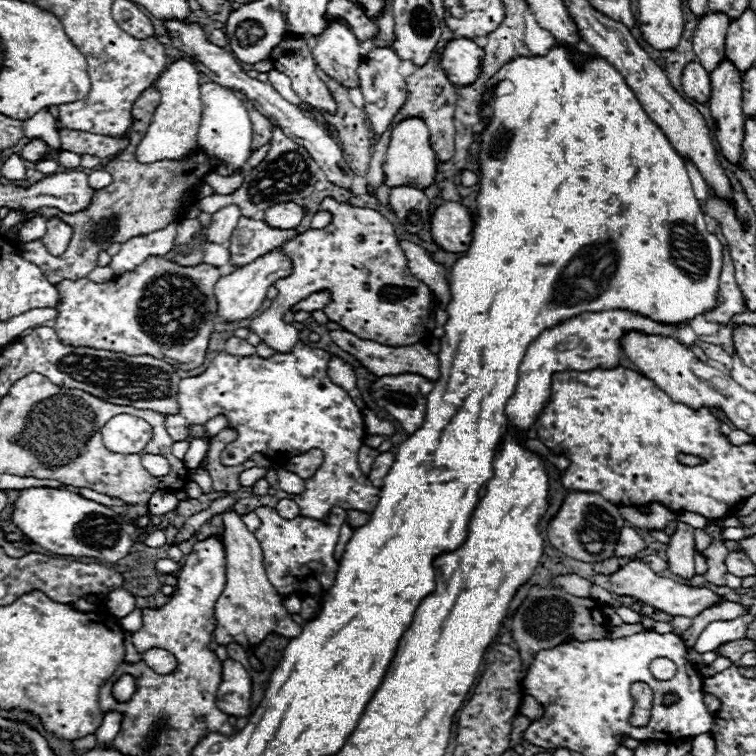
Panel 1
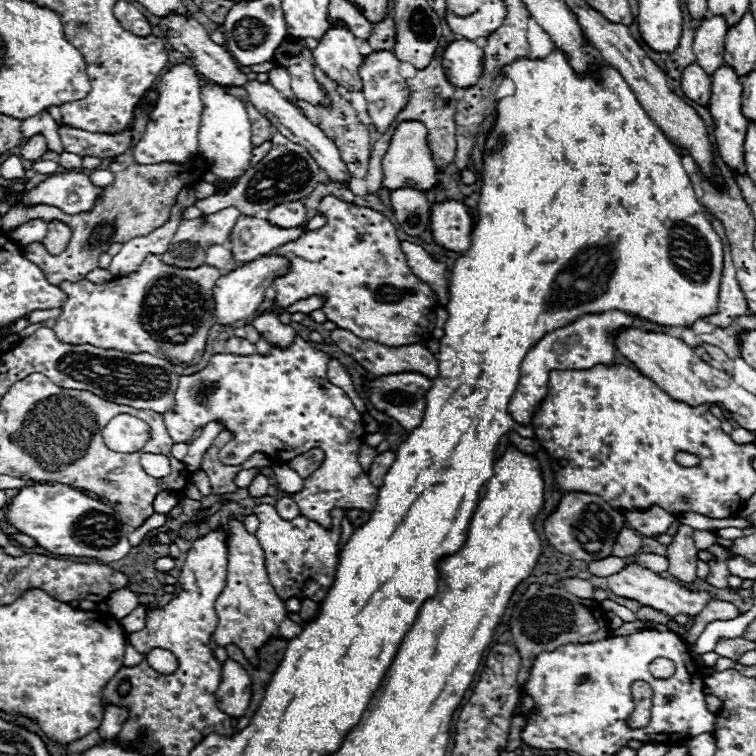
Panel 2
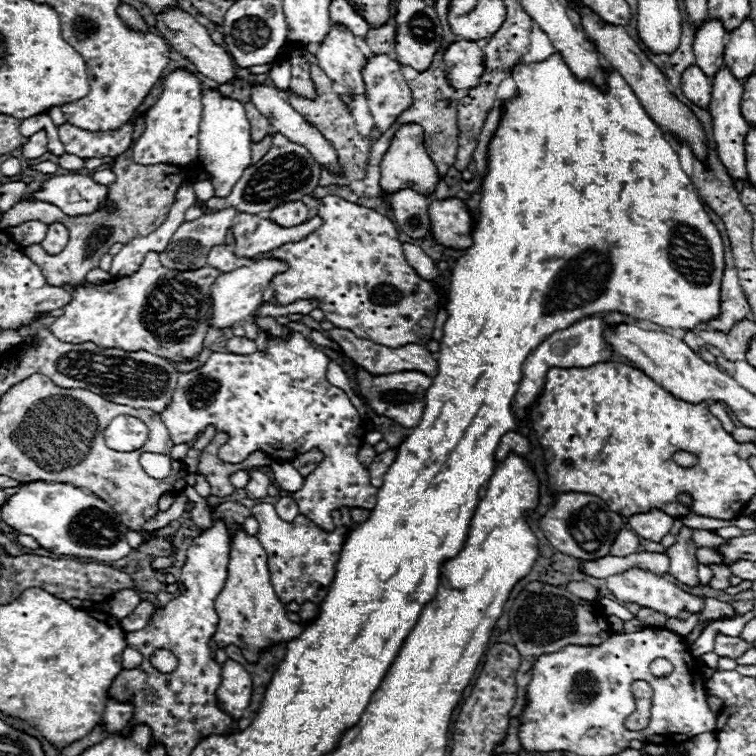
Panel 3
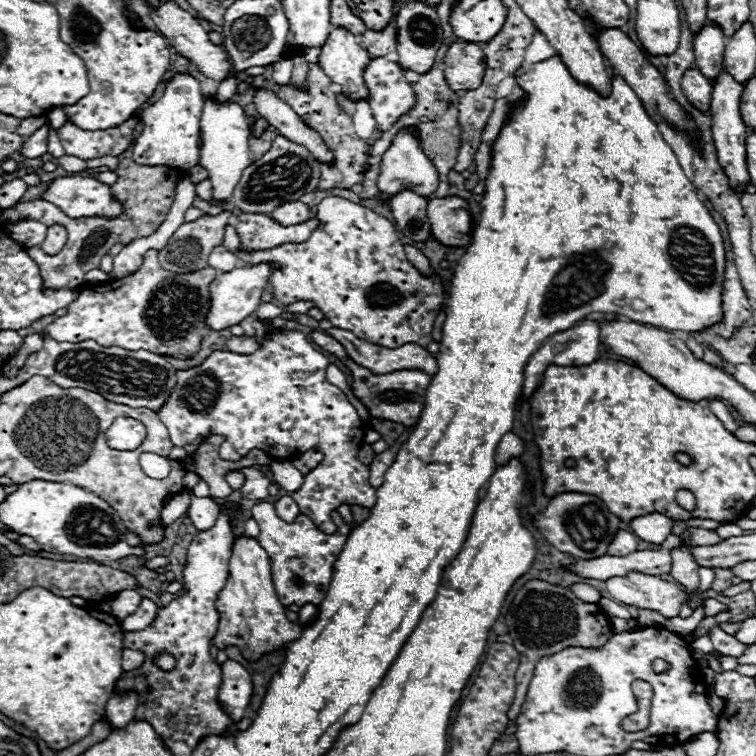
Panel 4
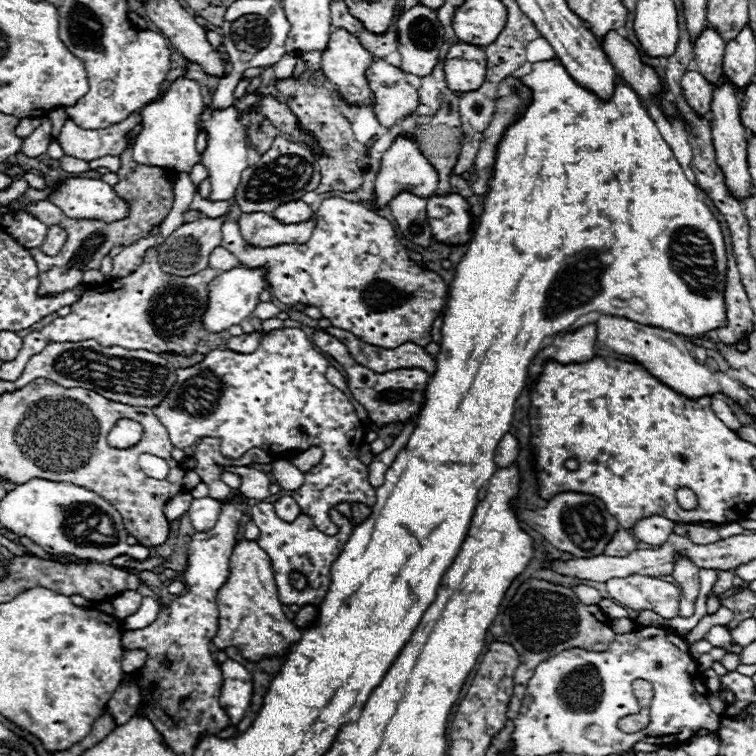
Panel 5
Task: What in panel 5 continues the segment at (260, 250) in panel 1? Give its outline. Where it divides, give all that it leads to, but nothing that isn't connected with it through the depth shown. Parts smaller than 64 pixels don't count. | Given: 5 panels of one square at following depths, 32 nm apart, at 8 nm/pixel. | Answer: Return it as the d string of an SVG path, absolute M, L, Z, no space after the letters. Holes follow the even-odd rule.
M266 212L240 214L236 222L244 242L248 246L260 246L260 248L278 244L302 244L310 238L312 230L316 228L314 220L300 224L280 224Z

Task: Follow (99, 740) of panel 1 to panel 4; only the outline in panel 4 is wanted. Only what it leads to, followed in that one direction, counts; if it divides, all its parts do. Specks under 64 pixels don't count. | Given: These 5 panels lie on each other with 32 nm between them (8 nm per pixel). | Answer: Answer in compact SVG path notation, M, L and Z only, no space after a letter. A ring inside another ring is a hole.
M130 692L126 696L112 696L108 700L104 716L108 718L112 730L116 730L124 728L134 718L134 712L136 712L136 694Z

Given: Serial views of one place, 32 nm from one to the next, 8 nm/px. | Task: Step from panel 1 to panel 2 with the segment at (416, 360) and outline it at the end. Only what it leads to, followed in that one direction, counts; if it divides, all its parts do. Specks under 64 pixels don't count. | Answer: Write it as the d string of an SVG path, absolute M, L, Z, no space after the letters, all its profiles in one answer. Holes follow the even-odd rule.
M336 328L330 332L330 338L334 344L338 344L346 354L350 354L360 366L364 366L370 374L374 376L386 376L386 374L400 374L400 372L418 372L426 378L436 378L438 376L438 360L436 356L422 344L408 344L408 346L400 346L400 348L390 348L372 340L362 340L358 336L354 336L348 330Z

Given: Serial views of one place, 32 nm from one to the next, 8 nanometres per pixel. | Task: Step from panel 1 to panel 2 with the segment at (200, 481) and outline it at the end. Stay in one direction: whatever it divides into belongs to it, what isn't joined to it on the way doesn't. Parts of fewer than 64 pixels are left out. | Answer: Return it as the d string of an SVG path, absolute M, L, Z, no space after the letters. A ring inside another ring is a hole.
M202 470L192 472L192 480L194 480L194 484L198 486L198 490L200 490L202 496L208 496L208 494L212 492L212 484L210 484L210 480L206 478L206 474L204 474Z

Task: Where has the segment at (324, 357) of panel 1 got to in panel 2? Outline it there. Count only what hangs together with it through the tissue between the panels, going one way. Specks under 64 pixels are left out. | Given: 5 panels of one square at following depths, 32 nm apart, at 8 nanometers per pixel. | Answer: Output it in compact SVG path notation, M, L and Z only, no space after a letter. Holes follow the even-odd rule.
M296 336L288 350L272 348L270 356L214 354L202 372L180 376L176 390L176 410L162 414L168 434L174 442L188 442L196 428L206 426L210 420L222 420L224 428L234 434L234 440L220 450L222 464L230 466L242 464L254 452L262 452L266 456L298 456L310 448L320 448L324 452L322 466L314 472L314 476L306 478L304 490L292 496L300 508L300 514L322 526L330 526L328 516L332 508L358 508L372 512L378 500L378 488L370 484L368 474L358 464L358 450L365 435L362 414L354 408L346 392L326 378L328 360L330 356L326 352L312 348L300 336Z

